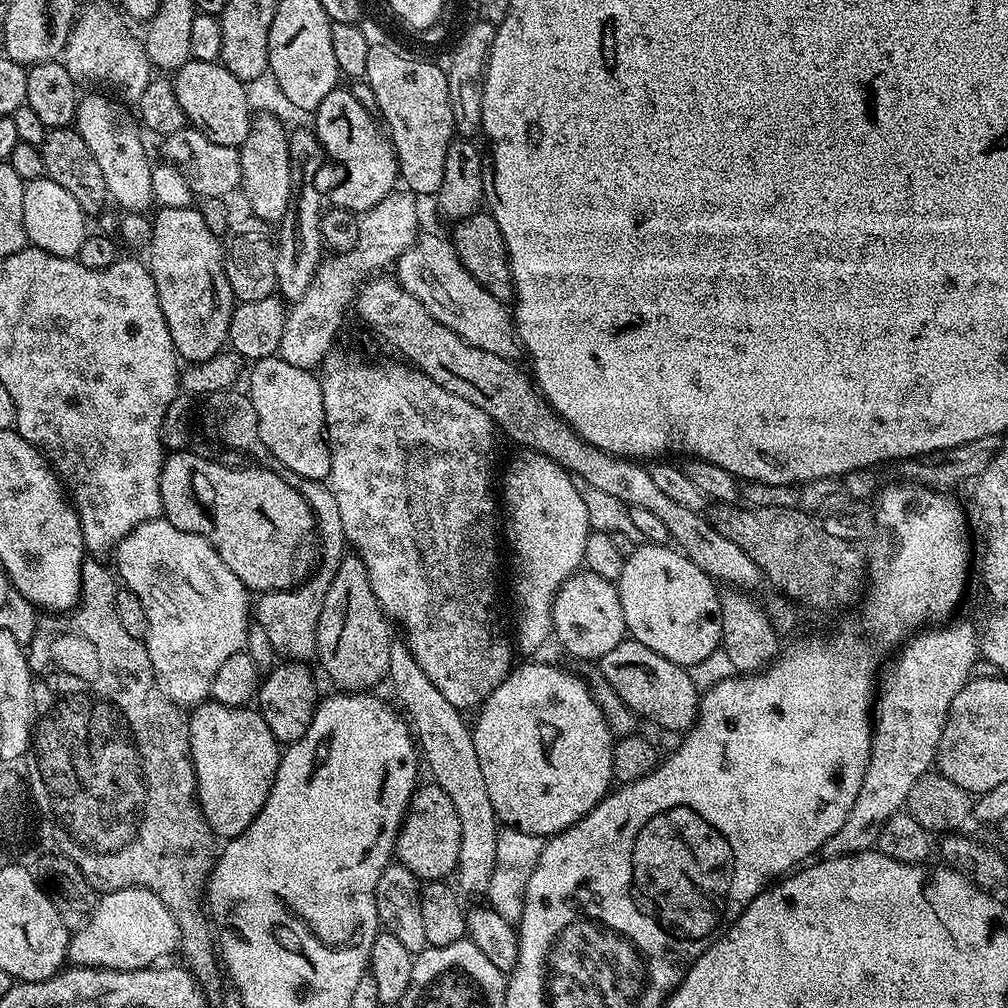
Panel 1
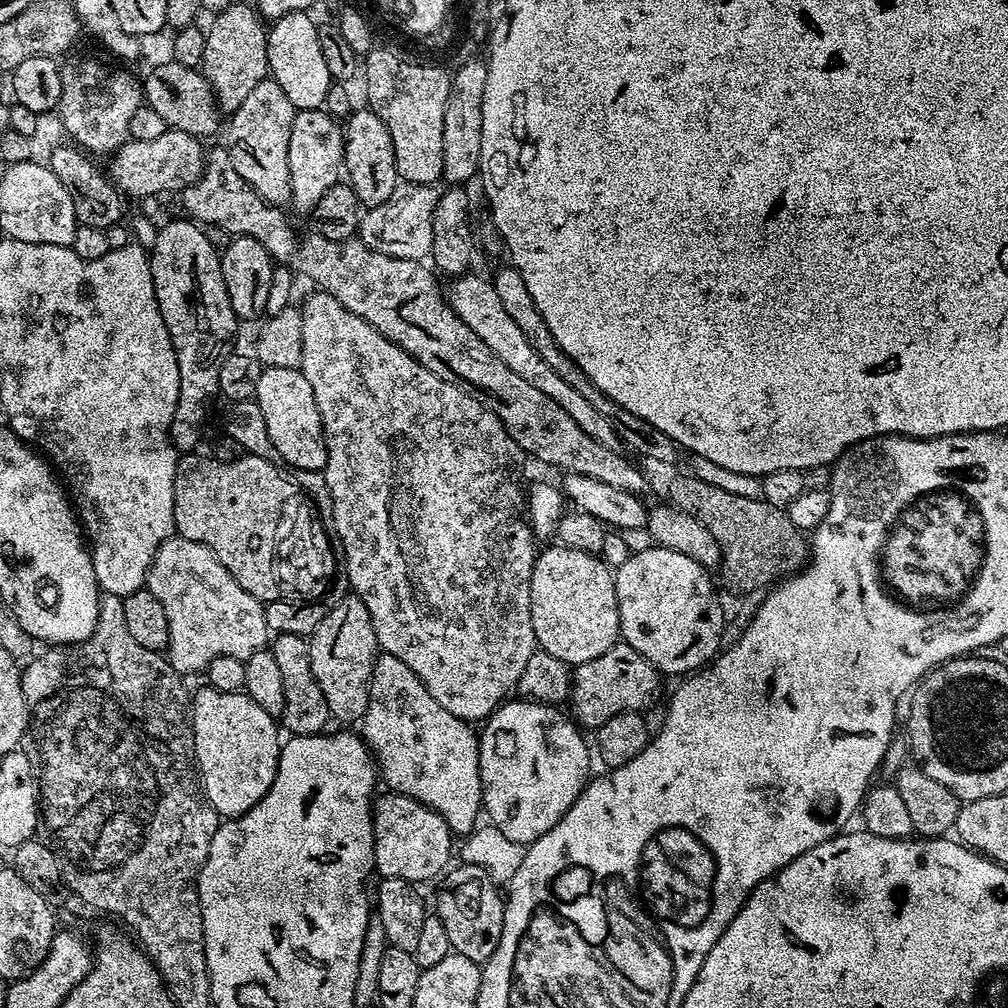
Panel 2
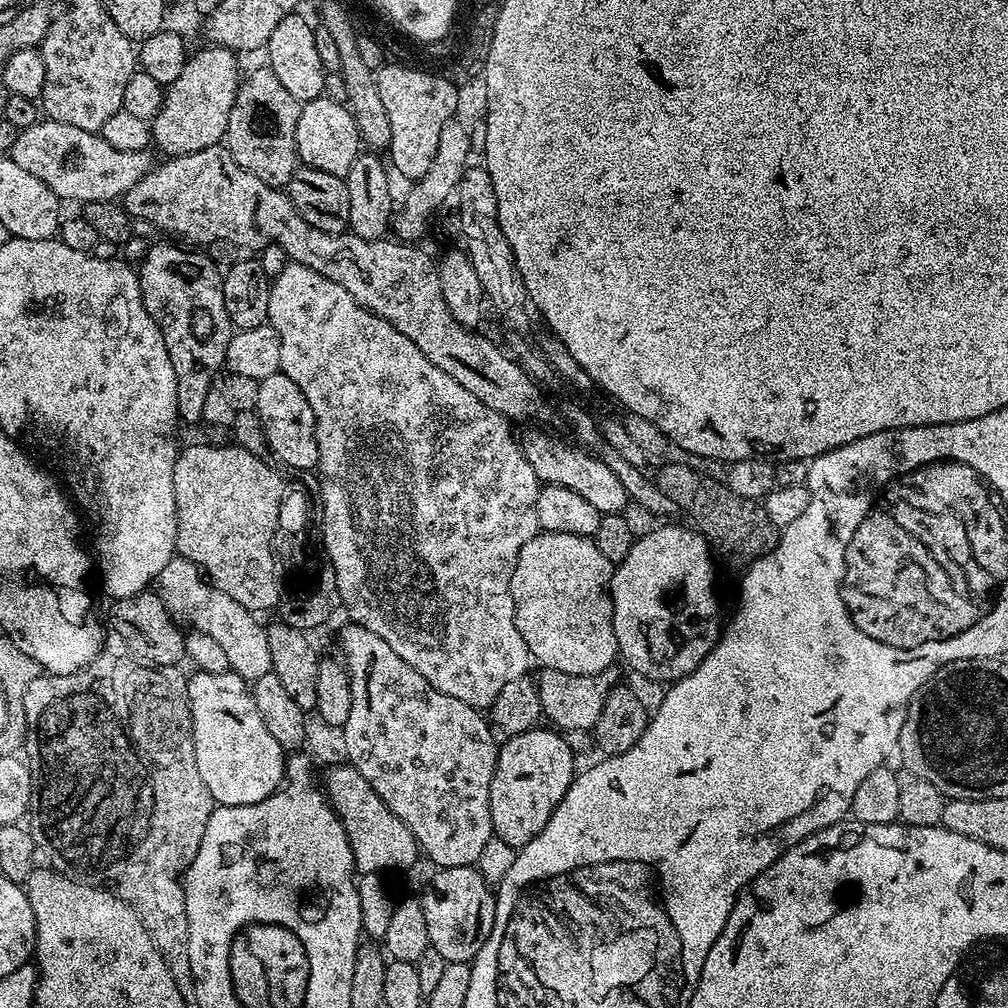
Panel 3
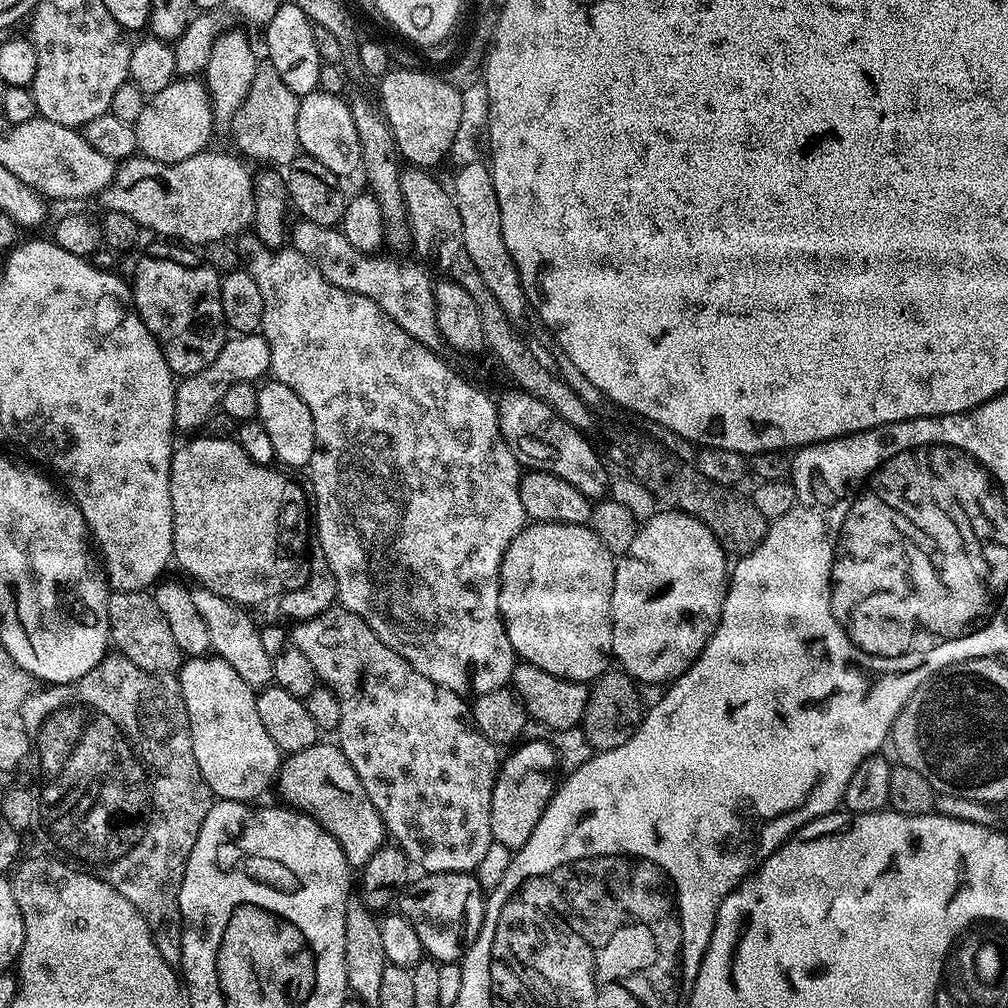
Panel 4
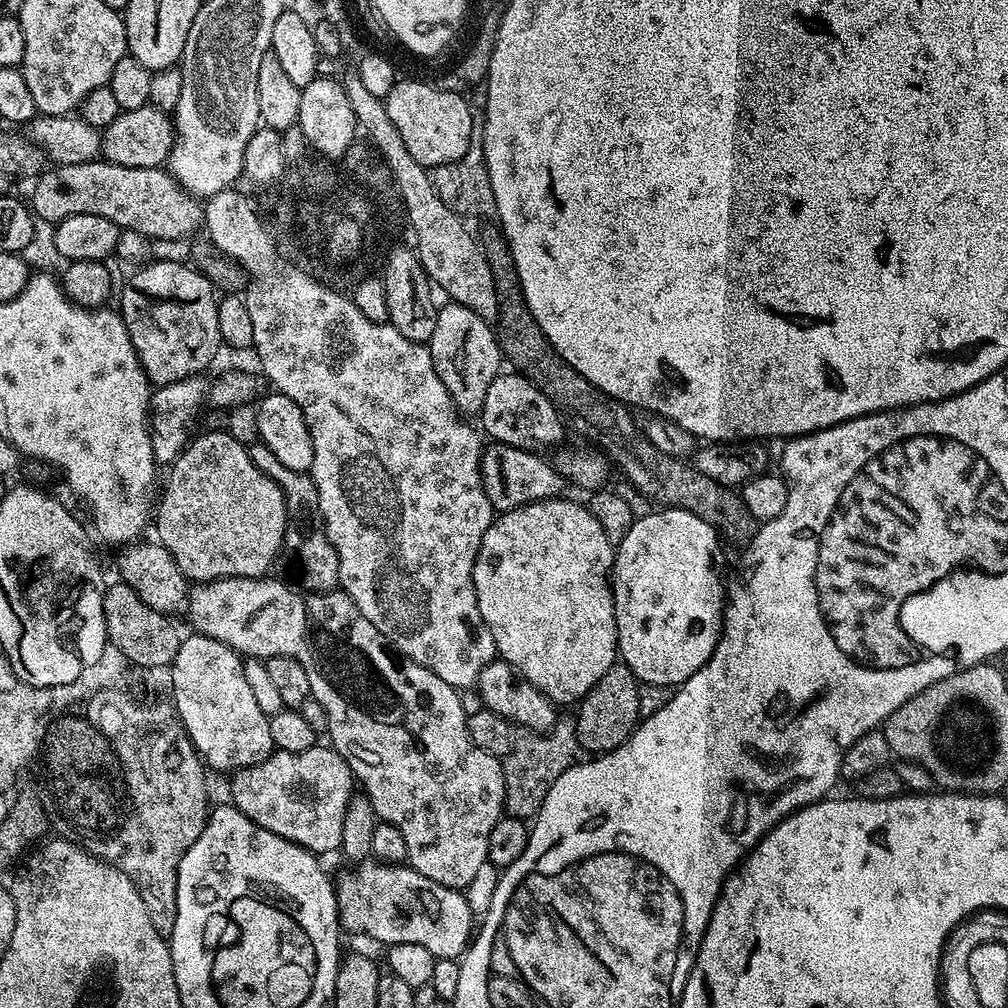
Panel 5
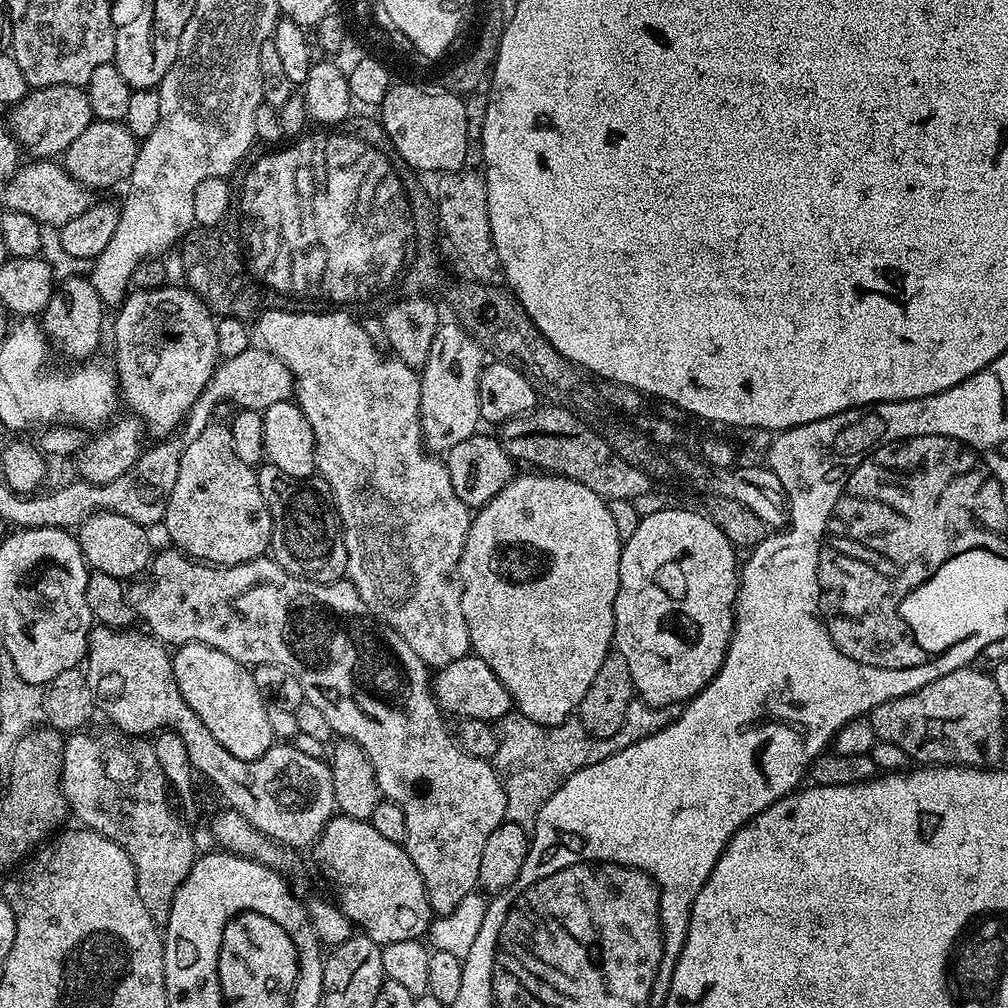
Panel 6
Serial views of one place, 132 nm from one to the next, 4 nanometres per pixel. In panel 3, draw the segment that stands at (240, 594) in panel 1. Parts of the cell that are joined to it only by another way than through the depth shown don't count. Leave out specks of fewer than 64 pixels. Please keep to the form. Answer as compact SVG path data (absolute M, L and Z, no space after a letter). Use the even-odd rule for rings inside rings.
M179 554L173 556L170 562L166 562L160 575L158 595L164 599L164 605L173 617L188 616L195 631L210 634L214 642L222 645L222 650L226 650L229 669L243 680L251 682L271 672L270 645L266 643L267 627L263 623L260 625L256 621L259 619L253 612L246 610L246 606L238 606L234 598L222 594L222 590L214 587L197 564Z

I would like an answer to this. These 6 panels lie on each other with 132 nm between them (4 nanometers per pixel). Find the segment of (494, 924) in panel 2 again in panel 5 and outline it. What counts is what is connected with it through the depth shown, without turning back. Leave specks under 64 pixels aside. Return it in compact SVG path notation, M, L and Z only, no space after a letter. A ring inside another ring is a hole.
M368 858L357 863L353 872L344 872L335 877L336 905L340 911L340 927L345 933L357 932L360 936L369 936L383 946L414 942L418 946L426 946L430 954L442 960L456 960L463 957L474 935L474 913L467 904L463 891L447 888L438 882L430 882L422 874L418 874L407 863L381 864L375 858Z

